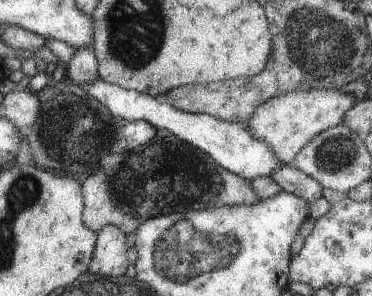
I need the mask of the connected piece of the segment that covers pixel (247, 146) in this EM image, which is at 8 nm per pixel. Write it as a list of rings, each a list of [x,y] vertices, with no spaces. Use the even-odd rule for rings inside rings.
[[[95,78],[89,84],[79,86],[85,93],[85,96],[101,102],[107,106],[113,118],[119,118],[127,121],[144,121],[157,129],[165,129],[172,136],[179,138],[182,142],[205,152],[207,156],[221,166],[227,172],[231,172],[247,181],[261,176],[269,177],[272,171],[281,162],[275,158],[269,146],[263,140],[257,140],[249,134],[249,130],[236,122],[223,122],[219,118],[213,118],[207,114],[188,113],[175,110],[169,102],[155,98],[150,94],[140,94],[133,90],[124,90],[115,84],[108,84],[105,80]]]

